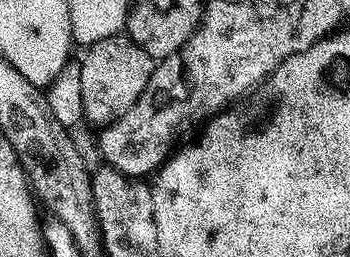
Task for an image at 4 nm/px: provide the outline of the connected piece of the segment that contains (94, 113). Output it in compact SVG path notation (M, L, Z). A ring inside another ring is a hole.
M124 33L104 38L87 46L85 57L81 58L80 80L82 88L83 118L97 127L105 127L120 119L137 103L156 66L155 60Z

